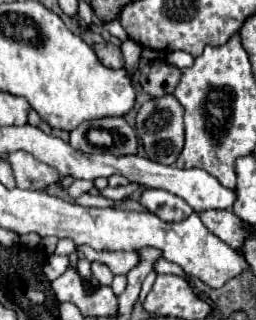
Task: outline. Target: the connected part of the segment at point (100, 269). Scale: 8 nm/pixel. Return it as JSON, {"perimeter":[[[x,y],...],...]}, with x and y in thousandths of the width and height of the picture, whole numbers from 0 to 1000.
{"perimeter":[[[363,819],[363,825],[355,825],[355,850],[363,850],[363,863],[379,869],[379,881],[387,881],[395,894],[434,894],[441,863],[434,863],[434,844],[426,844],[410,825]]]}

